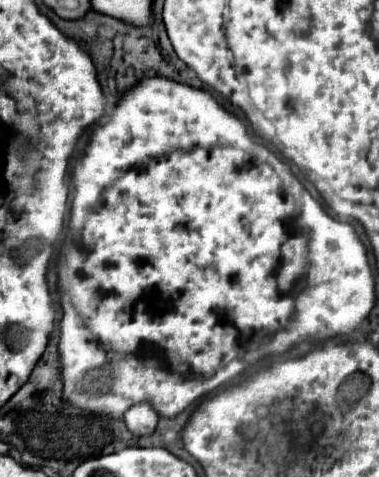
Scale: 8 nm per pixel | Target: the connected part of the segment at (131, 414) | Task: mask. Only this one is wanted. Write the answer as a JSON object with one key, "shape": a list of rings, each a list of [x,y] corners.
{"shape":[[[137,403],[125,413],[125,425],[133,435],[151,435],[155,431],[155,425],[159,421],[159,415],[153,411],[149,403]]]}

